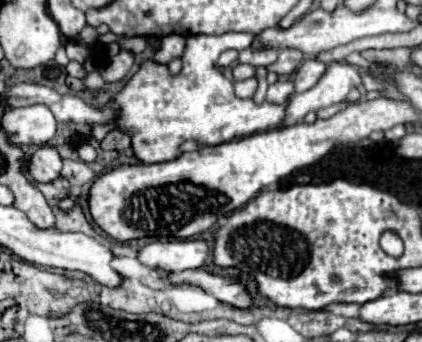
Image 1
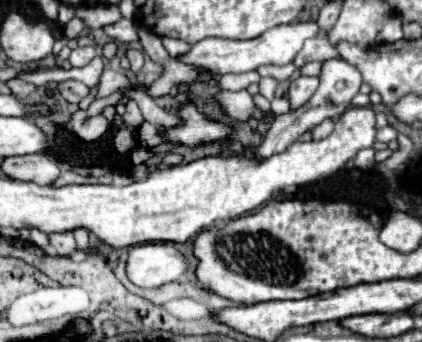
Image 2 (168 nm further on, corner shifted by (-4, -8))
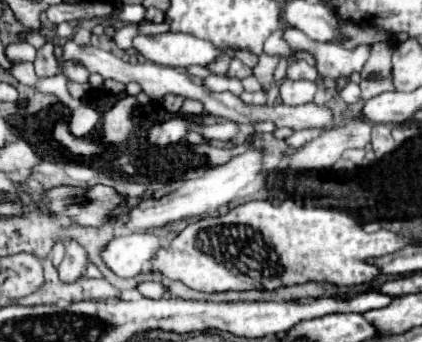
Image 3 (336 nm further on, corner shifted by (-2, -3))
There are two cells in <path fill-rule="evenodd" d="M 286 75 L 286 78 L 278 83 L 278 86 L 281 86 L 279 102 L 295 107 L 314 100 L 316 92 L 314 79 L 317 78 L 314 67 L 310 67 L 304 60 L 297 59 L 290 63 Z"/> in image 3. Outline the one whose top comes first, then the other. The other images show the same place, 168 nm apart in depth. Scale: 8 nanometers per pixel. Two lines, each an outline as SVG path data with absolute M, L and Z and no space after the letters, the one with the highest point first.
M297 59L290 63L286 75L287 79L314 81L317 78L317 71L304 60Z
M285 78L278 83L278 86L281 86L281 89L279 89L281 98L278 98L278 101L285 105L295 107L305 105L305 103L310 103L310 101L314 100L316 92L314 81Z

